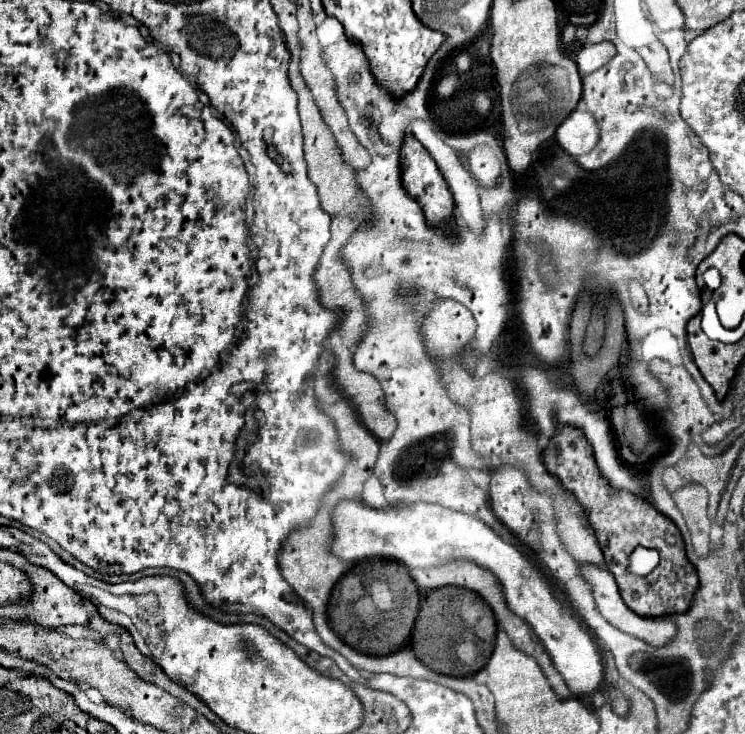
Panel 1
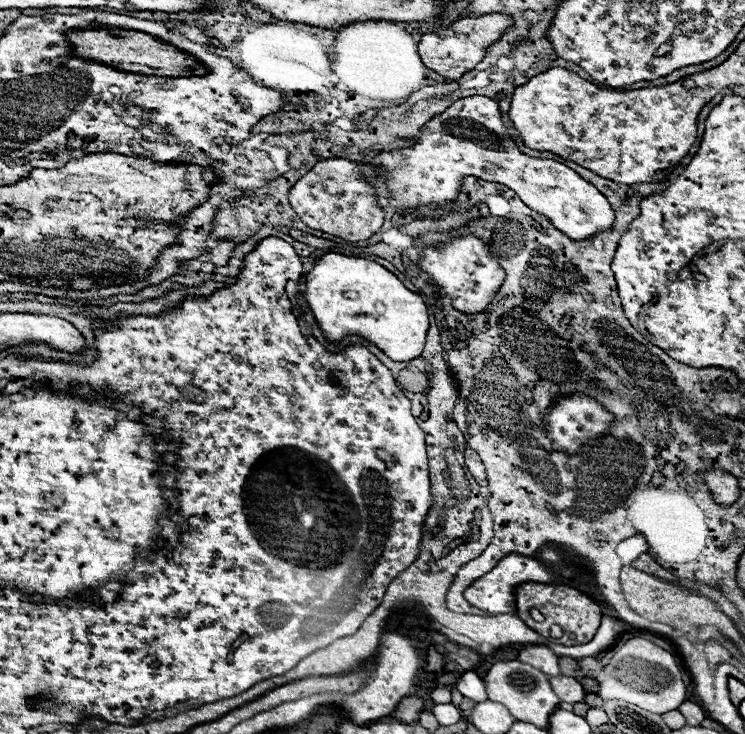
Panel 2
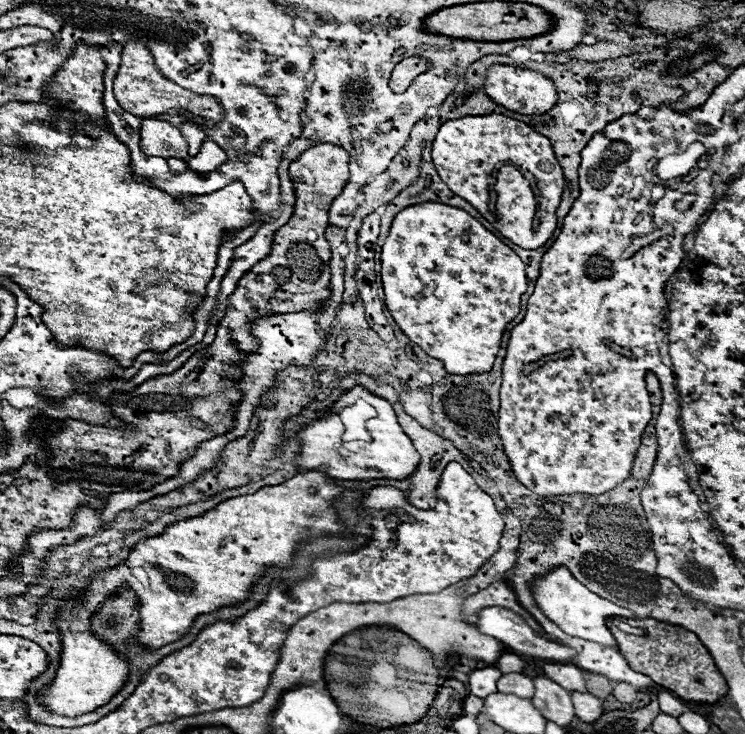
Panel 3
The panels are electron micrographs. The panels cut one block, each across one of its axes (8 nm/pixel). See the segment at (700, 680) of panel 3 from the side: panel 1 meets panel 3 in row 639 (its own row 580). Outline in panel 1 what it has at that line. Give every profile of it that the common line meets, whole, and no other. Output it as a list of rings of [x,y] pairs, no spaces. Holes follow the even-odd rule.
[[[560,424],[556,426],[556,432],[550,440],[550,446],[552,444],[560,446],[562,454],[556,456],[554,448],[546,448],[542,452],[542,462],[548,472],[558,478],[560,486],[570,492],[584,508],[588,524],[594,530],[602,548],[606,568],[614,574],[626,606],[640,616],[664,616],[684,612],[690,606],[690,600],[698,588],[698,574],[684,554],[684,542],[674,522],[658,512],[648,500],[630,492],[618,492],[616,488],[610,488],[606,478],[602,478],[598,464],[594,462],[594,452],[590,450],[590,442],[586,442],[582,430]],[[636,546],[654,548],[660,554],[660,564],[646,578],[634,578],[626,572],[628,554]]]

